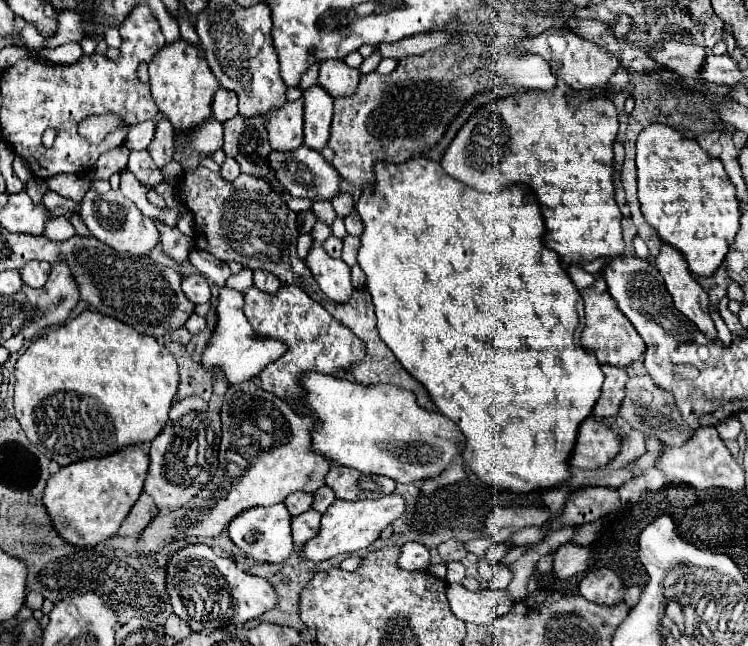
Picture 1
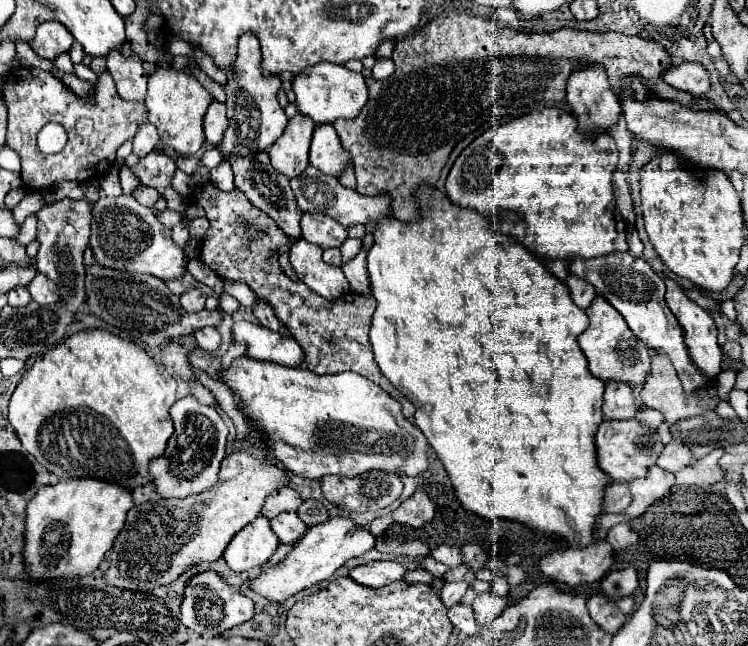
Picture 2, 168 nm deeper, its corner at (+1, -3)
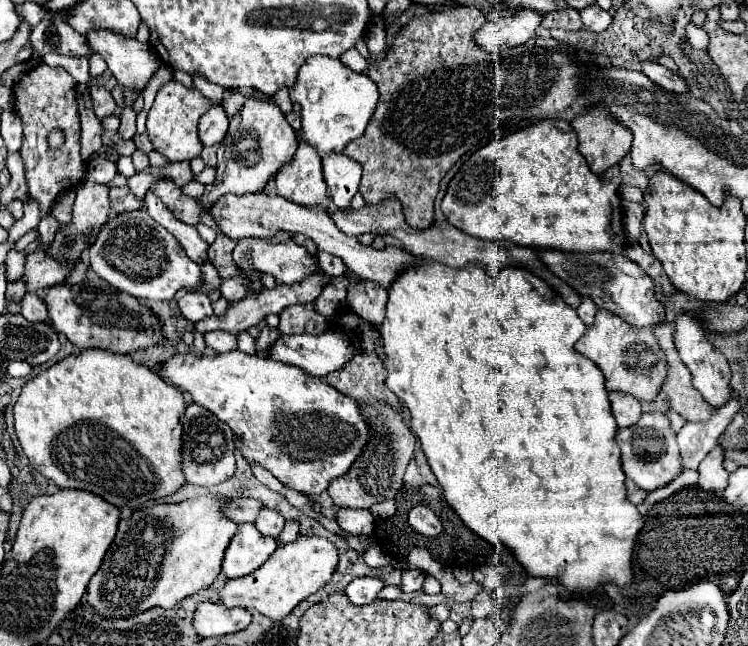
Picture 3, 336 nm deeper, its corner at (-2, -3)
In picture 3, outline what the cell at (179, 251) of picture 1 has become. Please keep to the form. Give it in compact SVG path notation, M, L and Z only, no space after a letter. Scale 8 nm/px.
M247 97L245 107L231 119L227 137L217 149L217 179L205 187L207 193L201 197L203 207L213 205L225 193L245 195L263 191L279 169L293 161L297 145L295 131L289 129L289 123L275 103Z

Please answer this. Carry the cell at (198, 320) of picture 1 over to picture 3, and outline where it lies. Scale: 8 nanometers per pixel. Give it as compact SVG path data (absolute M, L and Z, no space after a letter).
M209 331L205 333L205 343L217 353L227 353L237 349L237 335L229 331Z

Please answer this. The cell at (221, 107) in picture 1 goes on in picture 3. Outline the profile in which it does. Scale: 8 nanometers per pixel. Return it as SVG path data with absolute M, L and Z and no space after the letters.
M211 107L201 119L199 119L199 127L197 127L197 133L199 133L199 141L205 145L205 147L211 147L211 145L219 145L227 133L227 127L229 127L229 119L223 111L223 107Z

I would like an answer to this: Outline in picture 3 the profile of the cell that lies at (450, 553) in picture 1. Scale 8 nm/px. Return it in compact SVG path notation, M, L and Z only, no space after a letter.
M407 569L401 573L401 589L403 593L413 593L413 591L419 591L421 585L423 585L423 579L425 579L425 573L423 571L417 571L417 569Z

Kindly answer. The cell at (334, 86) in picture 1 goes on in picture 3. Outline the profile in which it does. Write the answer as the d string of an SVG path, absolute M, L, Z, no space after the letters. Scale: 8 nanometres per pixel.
M309 57L301 67L291 99L301 105L301 141L315 147L317 153L325 157L329 153L341 153L347 143L365 133L379 93L369 77L351 71L339 59Z

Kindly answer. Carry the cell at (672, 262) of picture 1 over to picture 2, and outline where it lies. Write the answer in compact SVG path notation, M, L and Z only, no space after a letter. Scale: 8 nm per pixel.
M664 277L666 281L666 303L670 311L678 317L680 325L686 329L686 343L690 345L690 359L694 365L706 371L706 375L716 377L722 367L722 353L716 341L716 325L714 319L698 307L686 293L684 289L670 277Z

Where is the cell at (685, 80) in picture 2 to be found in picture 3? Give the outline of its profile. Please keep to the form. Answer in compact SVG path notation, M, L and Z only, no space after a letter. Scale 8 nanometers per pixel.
M641 61L641 71L657 85L661 85L663 89L667 91L673 91L673 93L685 93L687 91L687 83L683 77L675 75L673 71L669 71L667 67L659 65L657 61Z

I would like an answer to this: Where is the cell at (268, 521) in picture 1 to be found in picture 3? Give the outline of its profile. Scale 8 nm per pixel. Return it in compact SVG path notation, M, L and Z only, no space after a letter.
M243 523L237 527L237 533L231 537L229 547L223 557L223 573L227 579L237 579L259 569L271 553L277 549L273 537L257 533L253 523Z

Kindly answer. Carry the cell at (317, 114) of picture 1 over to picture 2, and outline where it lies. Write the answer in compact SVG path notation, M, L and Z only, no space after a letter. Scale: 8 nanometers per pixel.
M320 123L318 127L314 127L310 145L310 165L338 177L338 173L348 161L350 155L342 149L334 127L330 123Z

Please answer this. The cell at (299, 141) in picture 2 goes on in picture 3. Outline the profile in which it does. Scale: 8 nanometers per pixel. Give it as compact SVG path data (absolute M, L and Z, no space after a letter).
M301 141L293 165L285 165L285 169L277 173L275 185L281 197L297 205L323 207L327 213L337 211L331 197L327 195L327 185L321 171L321 157L317 157L317 153L309 149L309 145L301 145Z

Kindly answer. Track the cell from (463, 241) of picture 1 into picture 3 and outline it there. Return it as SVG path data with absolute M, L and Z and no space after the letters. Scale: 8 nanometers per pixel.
M419 259L417 263L417 269L409 269L409 273L403 273L401 277L397 277L397 281L391 285L391 291L389 291L389 301L387 301L387 317L381 325L381 335L383 335L383 343L385 343L385 369L387 369L387 387L405 403L405 407L409 409L411 413L411 429L413 433L419 437L421 441L421 449L427 457L427 463L433 471L433 475L437 477L437 483L439 487L443 489L443 497L445 501L455 509L455 513L459 515L459 519L465 523L465 527L469 527L475 535L491 541L493 545L497 547L507 547L511 549L511 553L515 555L515 559L523 565L525 573L531 575L531 577L545 577L545 579L557 579L561 581L567 591L571 593L593 593L599 585L607 585L607 583L613 583L617 587L629 587L631 581L633 581L633 573L631 573L631 557L633 557L633 545L635 545L635 539L637 539L637 533L641 531L643 527L643 515L637 511L637 507L627 499L627 489L625 489L625 473L621 469L621 451L615 443L615 433L619 431L613 415L611 415L611 405L609 405L609 399L607 399L607 389L605 389L605 381L603 381L603 373L597 369L597 365L593 365L593 361L589 361L587 357L581 357L577 351L575 351L575 343L577 339L585 333L585 325L583 321L579 319L577 311L569 309L547 285L545 281L541 281L539 277L533 277L533 273L529 273L527 269L503 269L499 277L489 277L485 273L485 269L477 269L475 265L471 265L469 269L449 269L447 265L441 265L437 261L423 261Z

